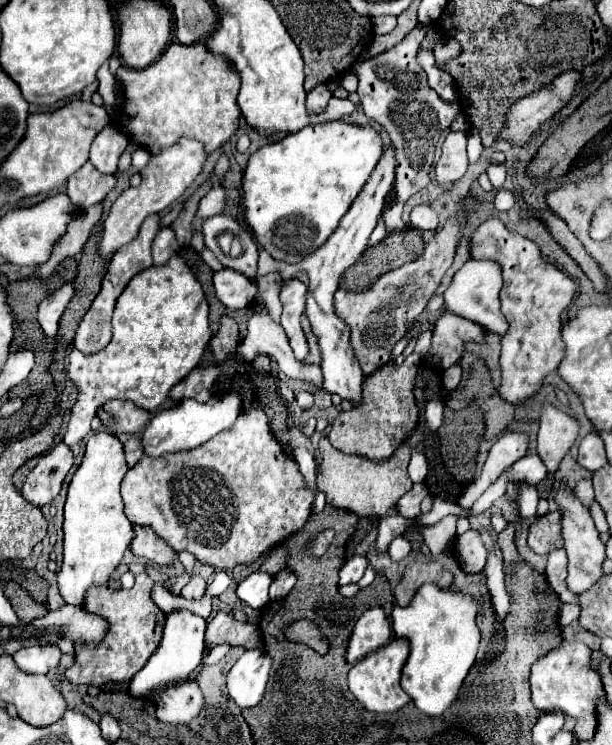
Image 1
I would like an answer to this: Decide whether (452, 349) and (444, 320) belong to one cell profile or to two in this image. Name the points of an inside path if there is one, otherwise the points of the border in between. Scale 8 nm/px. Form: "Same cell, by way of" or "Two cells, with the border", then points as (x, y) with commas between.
Same cell, by way of (448, 335)

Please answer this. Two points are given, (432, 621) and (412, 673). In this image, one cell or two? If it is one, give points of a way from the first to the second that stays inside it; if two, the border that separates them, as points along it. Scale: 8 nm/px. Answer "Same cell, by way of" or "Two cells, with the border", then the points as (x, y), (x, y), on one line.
Same cell, by way of (413, 667)

